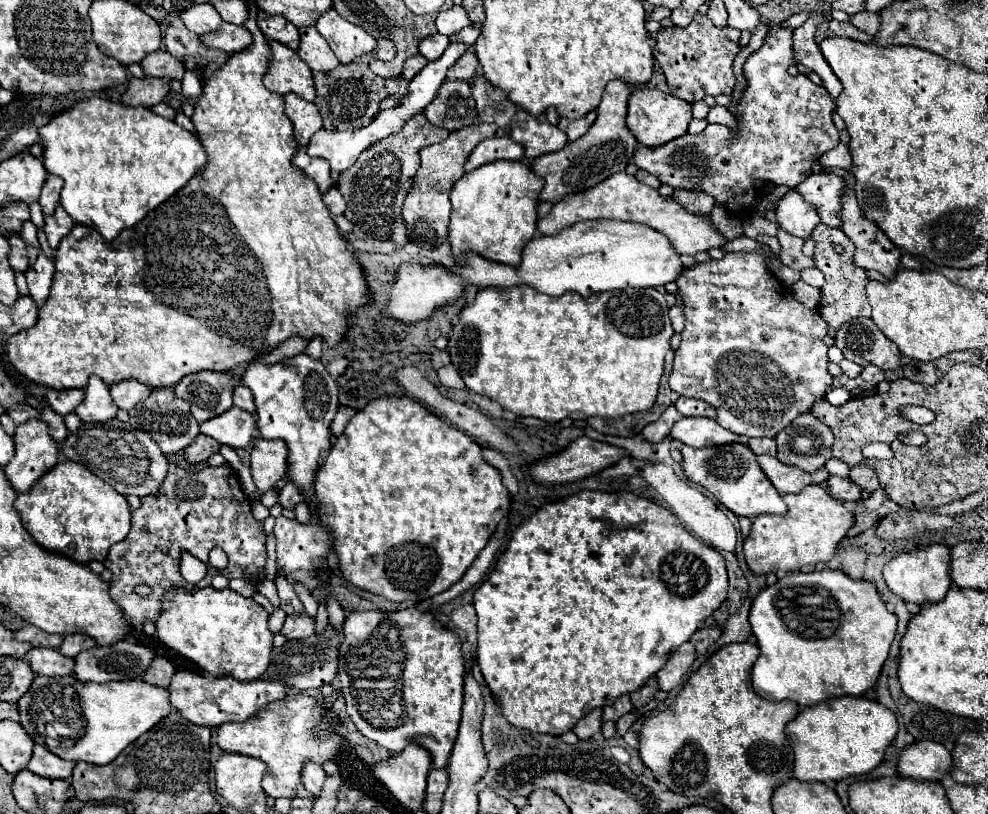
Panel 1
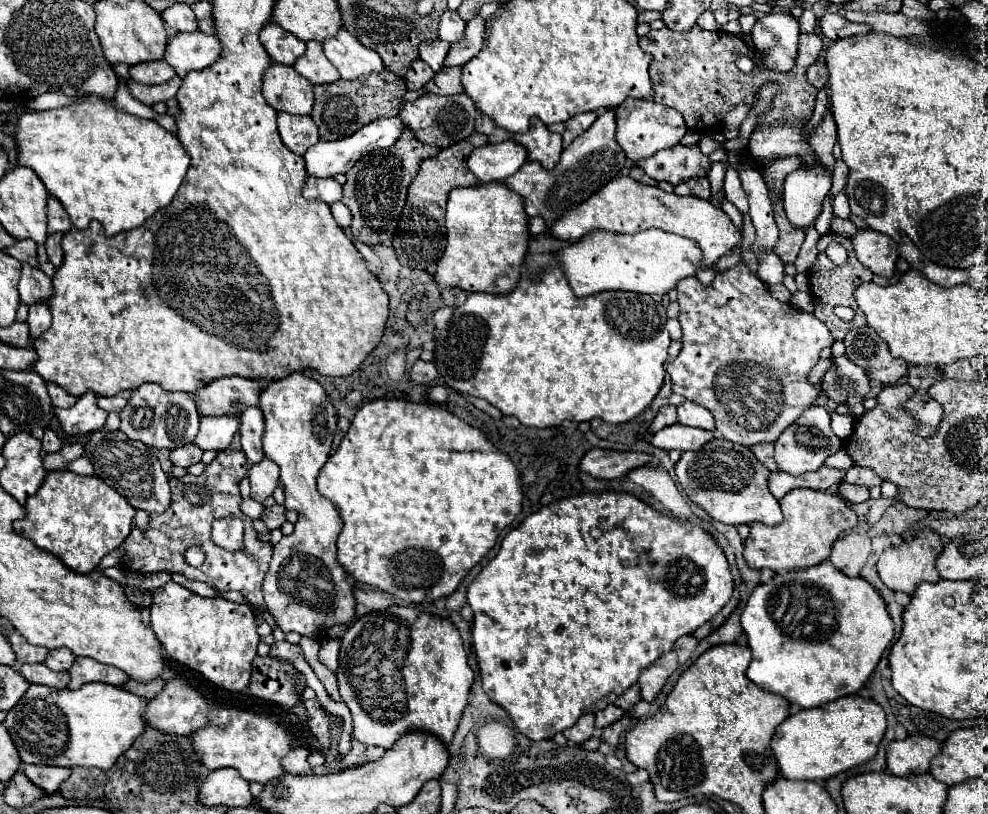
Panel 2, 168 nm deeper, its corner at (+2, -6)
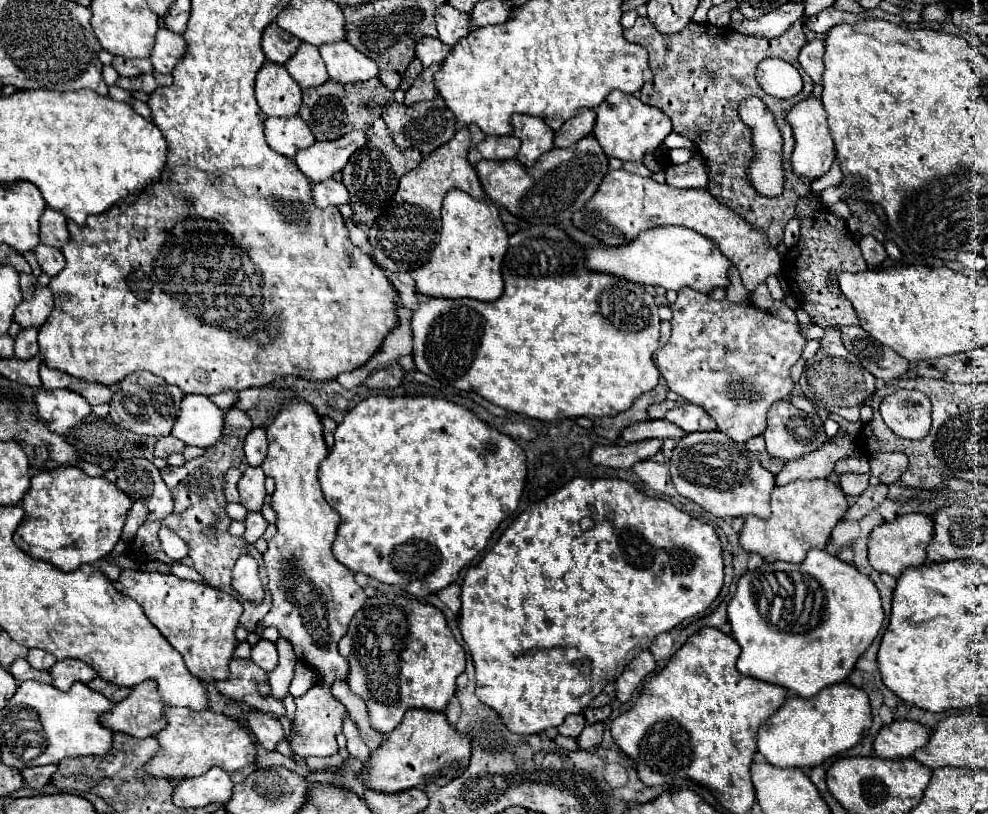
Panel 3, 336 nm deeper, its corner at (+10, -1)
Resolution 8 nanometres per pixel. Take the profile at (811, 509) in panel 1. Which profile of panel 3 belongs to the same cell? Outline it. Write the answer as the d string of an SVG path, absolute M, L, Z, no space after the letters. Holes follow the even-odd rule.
M796 480L772 490L774 514L768 520L748 516L740 532L740 544L746 552L756 552L764 560L802 562L812 548L826 548L828 538L838 520L848 510L848 500L842 488L832 480Z

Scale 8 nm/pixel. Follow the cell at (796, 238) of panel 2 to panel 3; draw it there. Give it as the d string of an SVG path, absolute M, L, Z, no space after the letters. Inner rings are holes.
M638 16L636 24L628 30L624 30L624 38L628 42L638 42L648 50L648 66L654 74L654 78L650 82L646 82L640 90L640 100L648 106L660 108L670 120L672 120L672 132L688 138L696 150L700 152L700 156L706 160L708 168L710 168L710 182L708 182L708 190L710 194L714 194L716 198L722 198L724 202L728 202L728 206L732 206L738 214L742 214L742 218L746 218L754 228L764 228L768 234L768 240L772 246L778 246L782 242L782 234L784 234L784 226L788 224L790 218L794 218L794 208L796 208L796 200L800 196L806 196L810 192L810 184L812 182L802 182L802 178L798 178L794 174L794 170L790 170L790 156L792 156L792 148L794 148L794 138L792 138L792 130L784 120L784 114L790 110L790 106L794 106L796 102L808 98L812 94L812 78L804 72L804 68L798 64L798 52L800 48L806 44L806 36L804 36L804 28L802 22L794 22L786 34L778 36L778 38L758 38L758 36L746 36L746 34L738 34L734 30L730 30L730 26L720 28L720 26L710 26L710 24L694 24L690 22L682 32L672 34L672 36L664 36L658 30L652 28L652 24L648 22L646 16ZM764 58L780 58L790 62L792 66L796 66L796 70L800 72L804 86L800 90L798 96L780 100L774 96L768 96L760 84L756 82L756 66L758 62L762 62ZM748 96L758 96L774 114L774 122L784 138L784 164L788 164L786 168L786 182L784 182L784 194L778 198L764 198L760 196L746 180L746 166L752 160L752 132L750 128L744 126L744 122L738 116L738 104L742 98Z

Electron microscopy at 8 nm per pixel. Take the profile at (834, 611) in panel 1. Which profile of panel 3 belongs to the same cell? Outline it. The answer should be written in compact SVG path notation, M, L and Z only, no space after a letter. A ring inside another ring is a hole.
M810 550L806 554L806 560L800 562L800 564L788 564L788 562L780 562L780 560L774 560L774 562L764 562L760 568L752 570L752 572L746 572L742 574L742 578L738 580L738 588L736 588L736 594L734 598L728 602L728 622L732 626L732 634L734 634L734 640L740 644L742 648L742 654L738 658L738 670L746 676L752 676L752 678L758 678L758 680L764 680L764 682L770 682L770 684L778 684L778 686L784 686L788 688L790 692L794 692L796 696L802 696L802 698L812 698L816 696L822 688L826 686L832 686L832 684L838 684L838 682L844 682L848 678L848 674L852 672L856 660L860 654L864 654L864 650L872 644L872 640L876 638L882 622L884 622L884 612L882 612L882 604L880 604L880 594L878 594L878 588L876 584L866 576L862 574L856 566L828 554L826 550Z

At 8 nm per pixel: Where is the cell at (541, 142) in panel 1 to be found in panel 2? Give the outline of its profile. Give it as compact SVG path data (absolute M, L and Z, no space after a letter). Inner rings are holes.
M530 119L530 129L526 133L516 133L512 139L526 147L530 161L538 161L546 169L552 169L560 159L562 135L550 133L538 119Z

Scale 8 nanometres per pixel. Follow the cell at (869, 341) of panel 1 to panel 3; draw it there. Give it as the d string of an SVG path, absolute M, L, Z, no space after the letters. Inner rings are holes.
M860 326L842 328L842 340L844 340L846 350L852 352L862 362L862 366L872 376L876 376L884 382L900 378L910 368L910 362L906 358L898 356L892 348L882 346Z

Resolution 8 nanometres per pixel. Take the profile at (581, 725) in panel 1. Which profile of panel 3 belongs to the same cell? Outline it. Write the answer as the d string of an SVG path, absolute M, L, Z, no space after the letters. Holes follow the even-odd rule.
M572 714L572 716L568 716L568 718L564 720L564 724L562 724L562 726L558 726L558 734L578 738L578 736L580 736L580 732L584 730L584 726L586 726L584 716L582 716L582 714Z

